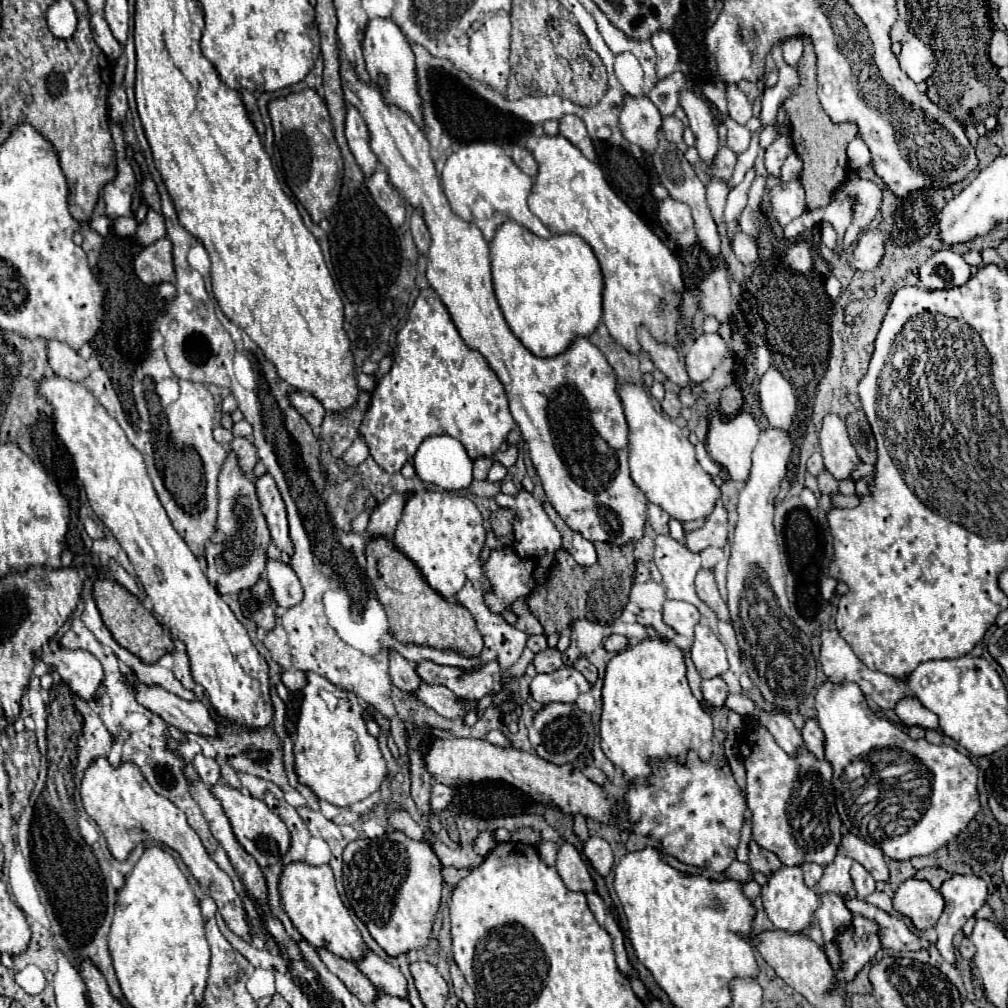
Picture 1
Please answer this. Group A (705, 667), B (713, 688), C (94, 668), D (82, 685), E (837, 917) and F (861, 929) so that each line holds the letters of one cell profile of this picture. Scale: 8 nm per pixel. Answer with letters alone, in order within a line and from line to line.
A
B
C D
E
F

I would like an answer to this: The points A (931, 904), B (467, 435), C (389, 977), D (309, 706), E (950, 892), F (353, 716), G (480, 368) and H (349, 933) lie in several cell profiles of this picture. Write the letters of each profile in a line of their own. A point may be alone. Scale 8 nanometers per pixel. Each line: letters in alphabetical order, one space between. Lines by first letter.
A
B G
C
D F
E
H

